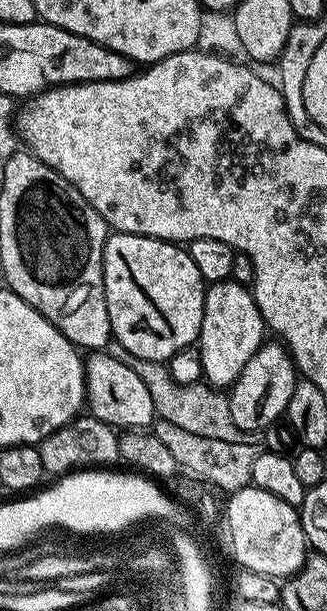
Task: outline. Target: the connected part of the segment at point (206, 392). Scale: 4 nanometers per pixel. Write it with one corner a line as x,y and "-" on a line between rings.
119,348
117,355
121,362
137,370
141,382
145,382
149,394
153,397
155,415
158,419
173,422
173,426
181,426
181,430
189,430
189,434
201,434
201,438
221,438
221,442
260,443
260,433
241,430
241,426
233,422
233,410
229,410
231,398
226,391
212,388
206,382
179,384
171,377
170,367
166,363
137,358
124,348

